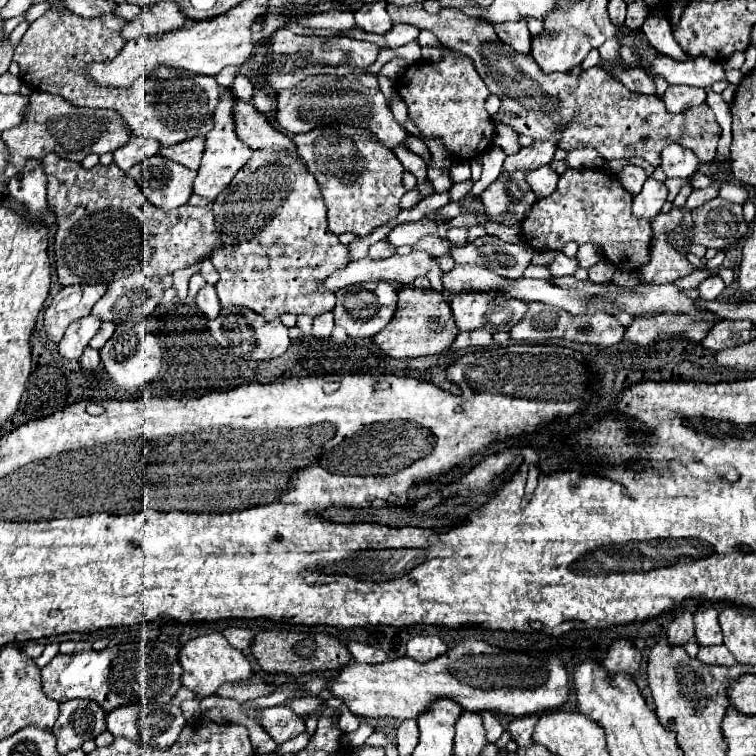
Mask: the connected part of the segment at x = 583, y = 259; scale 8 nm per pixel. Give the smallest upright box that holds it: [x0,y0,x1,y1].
[577,243,603,269]

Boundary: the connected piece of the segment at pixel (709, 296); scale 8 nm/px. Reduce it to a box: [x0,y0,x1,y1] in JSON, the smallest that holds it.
[699,275,725,301]

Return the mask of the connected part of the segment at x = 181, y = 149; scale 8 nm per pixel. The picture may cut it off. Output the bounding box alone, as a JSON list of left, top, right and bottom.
[159,137,205,169]

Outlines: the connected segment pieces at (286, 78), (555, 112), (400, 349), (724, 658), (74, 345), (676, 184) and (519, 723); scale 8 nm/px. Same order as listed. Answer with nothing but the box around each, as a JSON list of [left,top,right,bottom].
[[253,29,379,89],[387,3,721,167],[373,285,457,359],[697,645,737,665],[59,315,101,361],[665,177,691,202],[507,715,537,747]]

